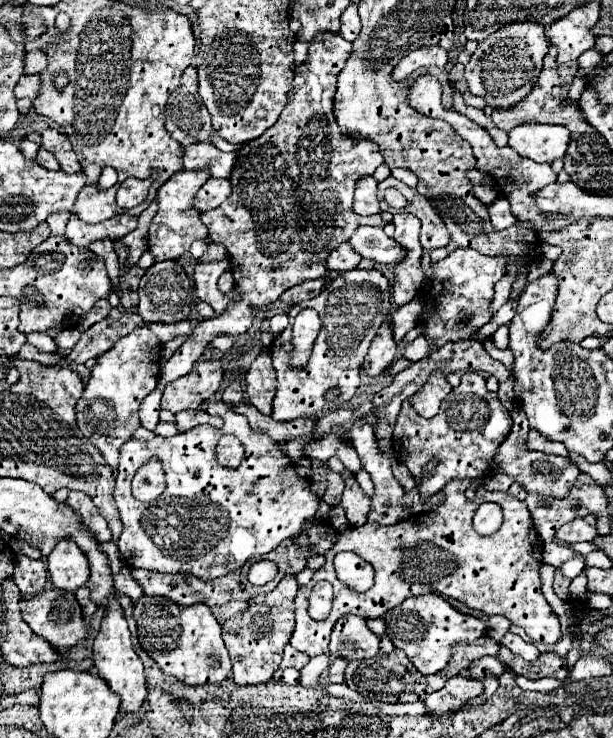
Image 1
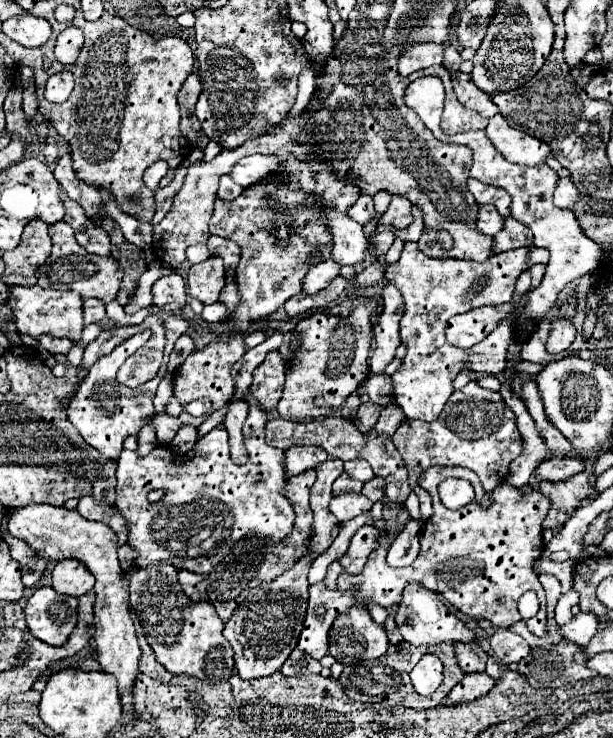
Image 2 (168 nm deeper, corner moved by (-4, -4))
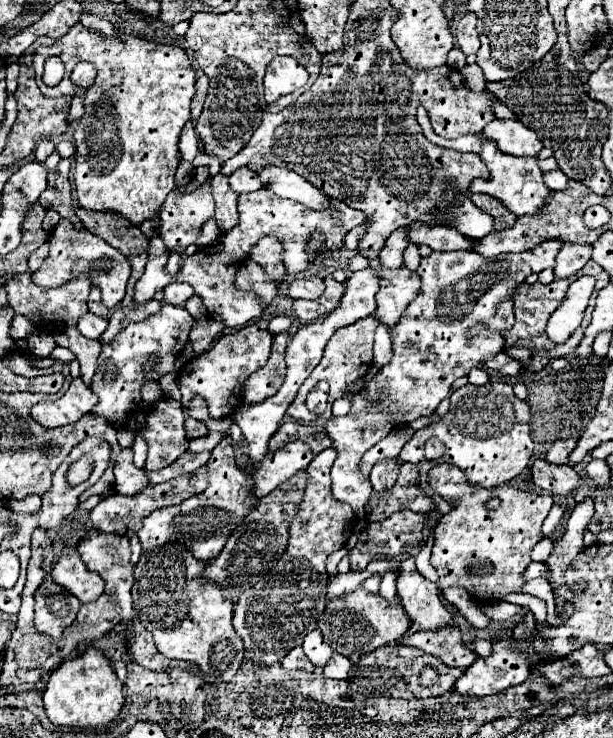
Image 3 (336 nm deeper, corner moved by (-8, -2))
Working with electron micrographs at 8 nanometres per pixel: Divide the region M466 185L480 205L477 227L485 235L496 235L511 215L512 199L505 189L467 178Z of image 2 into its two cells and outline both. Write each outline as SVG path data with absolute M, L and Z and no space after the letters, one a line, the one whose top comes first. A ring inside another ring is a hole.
M467 178L466 185L480 206L495 206L506 218L511 215L512 199L505 189Z
M480 206L477 227L485 235L496 235L504 227L506 217L495 206Z

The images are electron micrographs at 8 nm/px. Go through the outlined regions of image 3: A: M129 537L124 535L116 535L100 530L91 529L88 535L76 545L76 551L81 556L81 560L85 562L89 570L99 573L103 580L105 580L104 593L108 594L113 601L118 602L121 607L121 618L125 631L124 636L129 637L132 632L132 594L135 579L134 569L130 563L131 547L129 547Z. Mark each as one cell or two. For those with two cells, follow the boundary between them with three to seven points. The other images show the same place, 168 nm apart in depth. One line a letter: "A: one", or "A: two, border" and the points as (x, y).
A: one

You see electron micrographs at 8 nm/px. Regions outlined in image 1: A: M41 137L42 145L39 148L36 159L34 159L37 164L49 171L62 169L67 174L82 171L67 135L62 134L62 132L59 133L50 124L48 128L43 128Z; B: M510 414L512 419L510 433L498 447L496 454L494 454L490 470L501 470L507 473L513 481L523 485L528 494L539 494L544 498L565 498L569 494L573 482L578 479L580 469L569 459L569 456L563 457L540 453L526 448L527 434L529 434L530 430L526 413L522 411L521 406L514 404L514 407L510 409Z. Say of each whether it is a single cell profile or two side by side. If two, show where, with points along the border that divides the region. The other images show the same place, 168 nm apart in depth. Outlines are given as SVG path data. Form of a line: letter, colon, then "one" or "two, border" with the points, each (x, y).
A: two, border (41, 146), (53, 155), (61, 168)
B: one

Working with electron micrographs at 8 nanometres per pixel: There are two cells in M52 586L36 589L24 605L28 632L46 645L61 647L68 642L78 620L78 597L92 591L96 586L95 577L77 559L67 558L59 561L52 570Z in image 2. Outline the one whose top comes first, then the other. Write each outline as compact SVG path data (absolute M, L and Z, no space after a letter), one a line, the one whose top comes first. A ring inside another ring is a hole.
M63 559L52 571L52 586L57 593L78 598L92 591L93 586L96 586L95 577L77 559Z
M53 586L39 587L24 605L28 632L46 645L61 647L68 642L78 620L78 598L57 593Z

